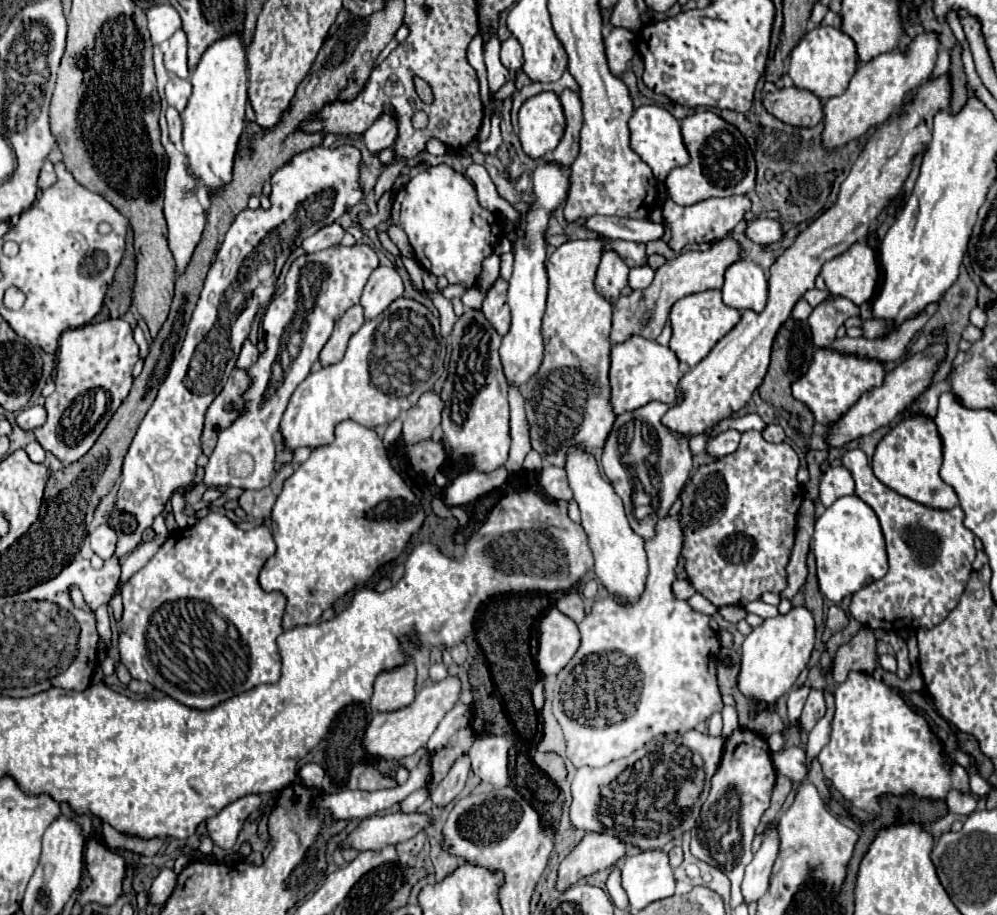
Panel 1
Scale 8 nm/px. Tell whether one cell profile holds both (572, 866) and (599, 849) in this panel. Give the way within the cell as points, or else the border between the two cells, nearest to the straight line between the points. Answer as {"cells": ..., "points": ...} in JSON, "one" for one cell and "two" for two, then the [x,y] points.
{"cells":"one","points":[[586,858]]}

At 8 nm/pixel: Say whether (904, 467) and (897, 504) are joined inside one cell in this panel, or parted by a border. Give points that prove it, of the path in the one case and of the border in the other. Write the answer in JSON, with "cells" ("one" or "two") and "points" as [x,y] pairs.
{"cells":"two","points":[[870,463],[875,477],[881,483],[890,487],[899,495],[904,495],[909,499],[913,499],[913,501],[923,503],[923,505],[937,508]]}

